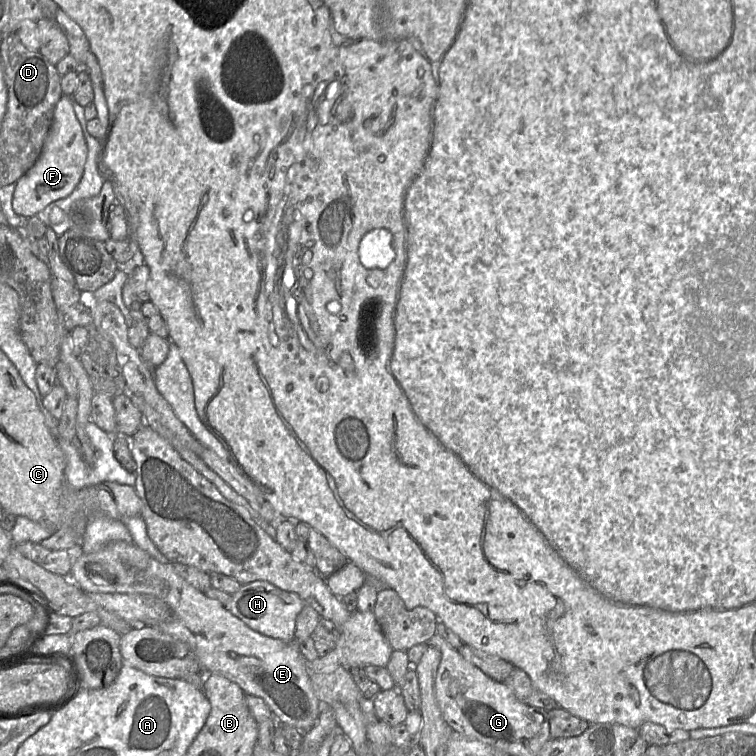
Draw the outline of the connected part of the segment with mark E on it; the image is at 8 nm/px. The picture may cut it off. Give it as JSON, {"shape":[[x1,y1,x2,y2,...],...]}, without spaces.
{"shape":[[114,541,98,551,82,552,75,559,69,578,86,593,143,593,163,600,171,609,171,616,163,623,153,626,185,642,195,654,202,672,220,674,239,685,245,694,262,698,279,724,290,725,304,732,317,722,322,703,313,690,305,658,298,646,298,641,313,635,321,619,319,613,310,605,304,605,296,618,294,641,285,642,265,636,248,627,218,600,209,598,204,592,190,585,171,565,161,563,134,542]]}

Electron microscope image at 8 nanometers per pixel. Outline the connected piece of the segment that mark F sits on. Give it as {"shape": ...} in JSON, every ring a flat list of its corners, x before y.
{"shape":[[62,95,55,106,53,120,35,164,15,183,12,207,24,218,37,216,51,203,69,197,78,186,87,159,87,145,75,115,71,96]]}

